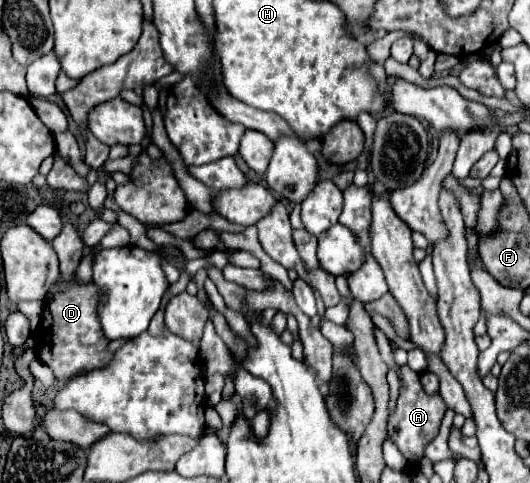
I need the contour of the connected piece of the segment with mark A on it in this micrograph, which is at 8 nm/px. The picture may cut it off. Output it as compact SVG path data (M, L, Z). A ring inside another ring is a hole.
M408 366L402 368L400 382L402 382L402 388L400 388L400 398L398 398L398 408L390 418L388 434L390 434L392 442L398 446L398 450L404 454L404 458L408 458L408 462L414 464L414 456L422 456L426 444L432 442L434 436L438 434L440 422L446 412L446 404L444 404L442 396L426 394L422 390L420 376L416 372L412 372Z

